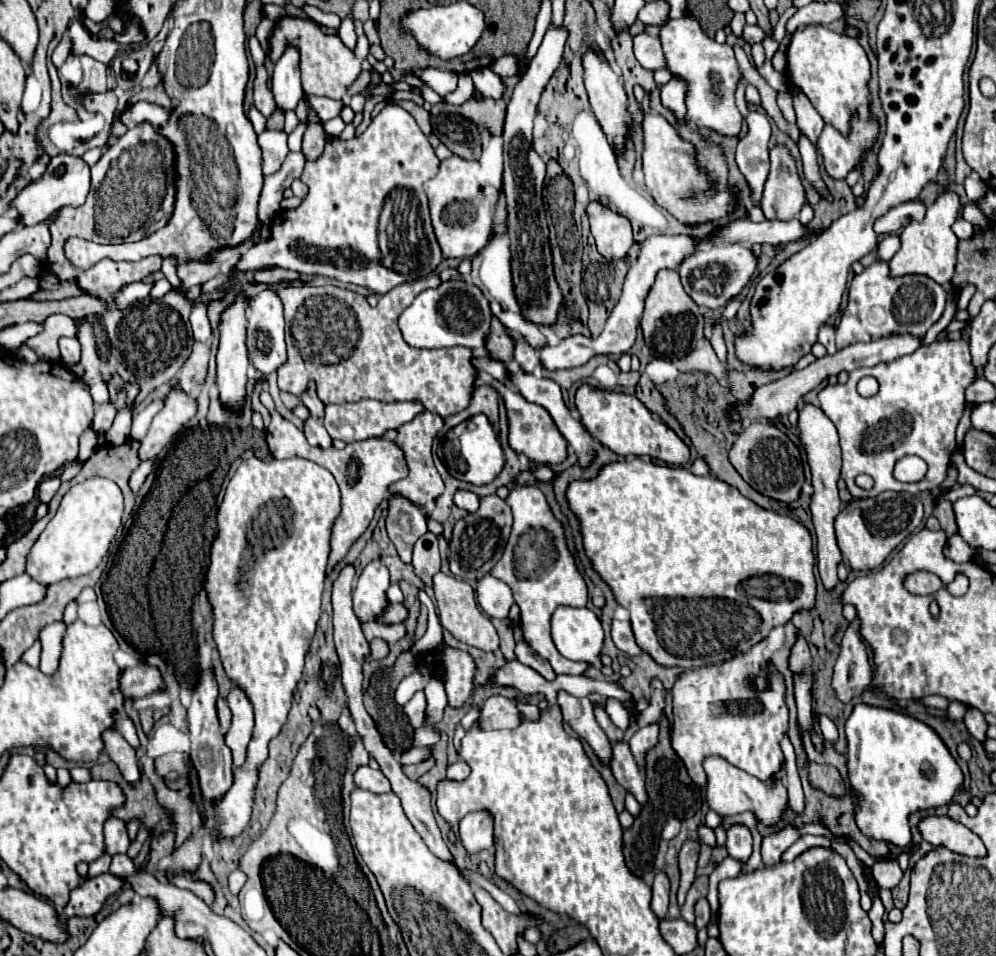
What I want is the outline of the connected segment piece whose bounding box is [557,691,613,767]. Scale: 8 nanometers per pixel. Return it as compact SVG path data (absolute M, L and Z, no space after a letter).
M565 691L559 693L557 697L561 711L563 711L563 721L567 721L571 725L571 729L583 739L587 741L587 745L593 749L595 757L609 767L611 761L611 743L607 739L607 735L603 733L603 729L597 725L595 715L593 715L593 705L587 697L577 699Z

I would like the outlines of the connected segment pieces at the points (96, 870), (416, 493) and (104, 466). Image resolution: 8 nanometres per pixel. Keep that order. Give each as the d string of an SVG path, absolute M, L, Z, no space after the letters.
M107 853L101 855L97 861L89 863L89 873L87 873L85 879L97 877L97 875L101 875L101 873L107 873L107 871L109 871L109 863L111 863L111 855L107 855Z
M423 411L419 413L413 421L401 425L397 429L397 439L395 439L395 445L403 451L405 455L405 461L407 461L407 469L409 469L409 475L397 483L393 483L389 487L389 493L393 495L401 495L409 501L413 501L415 505L425 505L429 501L435 501L441 493L443 493L443 479L441 475L437 473L435 465L433 465L433 457L431 457L431 445L433 445L433 439L435 435L439 433L439 429L443 427L443 419L437 417L435 413L429 413L429 411Z
M133 439L125 441L123 445L105 443L105 445L97 447L97 451L85 463L83 471L71 483L81 483L95 475L115 481L127 499L125 511L129 511L133 515L137 495L129 487L129 477L131 477L133 469L137 469L141 463L141 459L137 457L137 449L139 449L139 441L133 441Z

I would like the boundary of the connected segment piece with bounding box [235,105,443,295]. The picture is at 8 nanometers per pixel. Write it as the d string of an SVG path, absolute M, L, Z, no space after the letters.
M385 105L361 137L349 141L333 137L327 141L323 155L315 163L309 161L305 165L301 175L301 181L309 187L305 201L293 211L279 211L271 223L269 239L251 245L235 269L255 273L281 267L297 271L299 275L325 275L343 283L363 285L379 295L405 281L417 281L435 273L443 255L433 235L423 183L437 175L439 163L427 135L419 129L415 119L401 107Z

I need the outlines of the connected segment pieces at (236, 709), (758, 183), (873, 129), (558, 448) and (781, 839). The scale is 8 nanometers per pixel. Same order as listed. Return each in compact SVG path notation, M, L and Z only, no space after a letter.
M237 685L229 691L227 703L231 707L233 721L231 729L225 735L225 743L233 751L233 765L243 765L253 731L253 705L249 697L245 697L245 691Z
M741 79L739 87L735 91L737 107L749 125L747 135L741 137L741 141L737 145L737 165L753 191L751 203L759 203L765 179L769 175L769 147L767 147L767 143L769 143L769 135L771 135L771 123L769 123L767 115L747 109L745 85L747 85L745 79Z
M859 115L853 117L853 133L849 133L849 137L841 135L837 129L825 125L825 129L821 131L821 135L817 139L817 151L823 157L825 171L833 179L845 179L853 169L857 169L857 167L863 165L865 155L877 143L877 137L879 137L879 123L877 123L875 117L867 117L867 119L859 119Z
M501 381L489 382L501 395L507 407L507 417L509 417L509 445L513 451L527 455L531 461L539 465L557 465L563 463L567 457L567 441L559 433L557 425L553 425L553 419L541 405L533 405L521 397L511 385L505 385Z
M801 823L801 824L784 824L779 829L775 829L769 837L763 839L761 845L761 855L763 855L763 865L765 867L773 867L777 863L781 863L783 853L805 833L813 833L813 835L823 836L829 840L837 838L828 828L821 824Z

